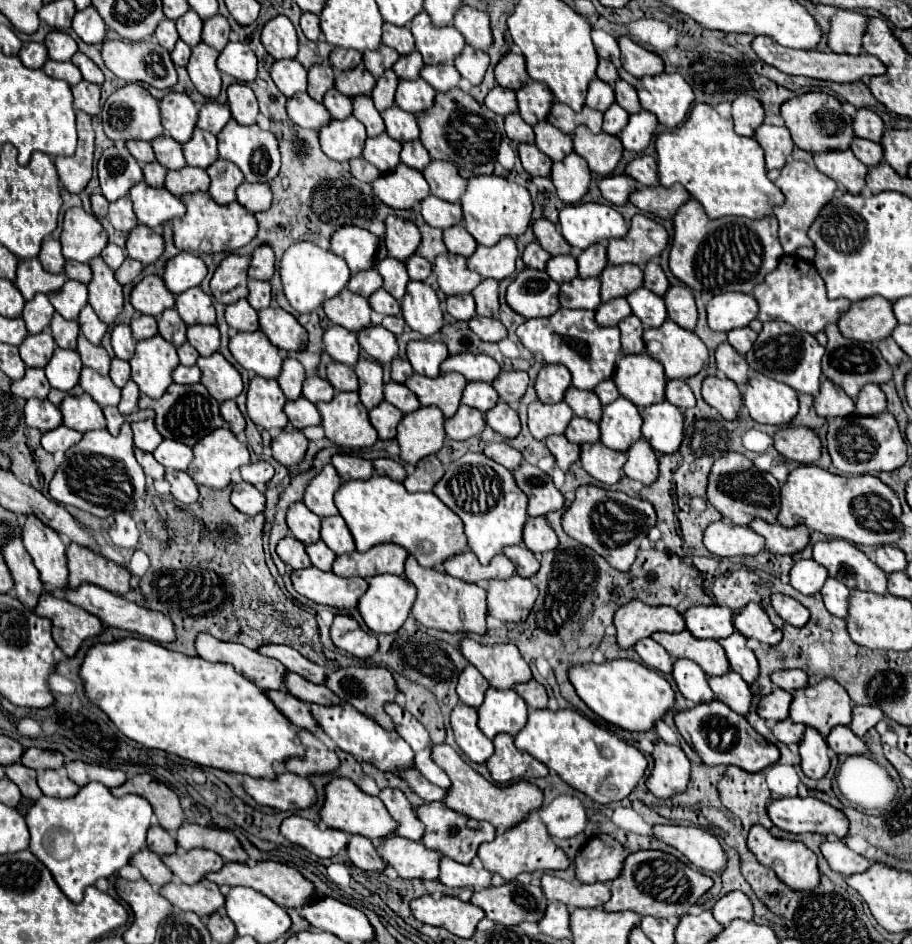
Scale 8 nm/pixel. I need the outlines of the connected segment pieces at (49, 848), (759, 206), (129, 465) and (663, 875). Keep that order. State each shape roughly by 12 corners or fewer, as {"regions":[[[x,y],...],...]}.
{"regions":[[[41,796],[29,850],[71,902],[145,846],[151,804]],[[695,104],[657,136],[661,186],[709,218],[783,204],[761,146]],[[131,426],[85,432],[49,494],[99,518],[145,496]],[[659,850],[629,854],[607,912],[681,918],[711,876]]]}

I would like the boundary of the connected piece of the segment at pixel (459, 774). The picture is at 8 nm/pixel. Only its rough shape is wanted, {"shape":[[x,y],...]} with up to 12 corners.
{"shape":[[447,744],[433,760],[453,786],[445,804],[505,832],[543,804],[529,782],[497,786]]}

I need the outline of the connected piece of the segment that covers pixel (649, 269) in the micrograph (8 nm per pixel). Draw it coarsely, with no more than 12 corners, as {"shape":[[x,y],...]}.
{"shape":[[647,262],[645,288],[663,296],[669,288],[667,276],[657,262]]}

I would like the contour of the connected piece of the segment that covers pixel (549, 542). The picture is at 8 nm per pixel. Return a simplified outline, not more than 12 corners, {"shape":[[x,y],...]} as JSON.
{"shape":[[527,518],[523,544],[533,554],[557,548],[545,518]]}

